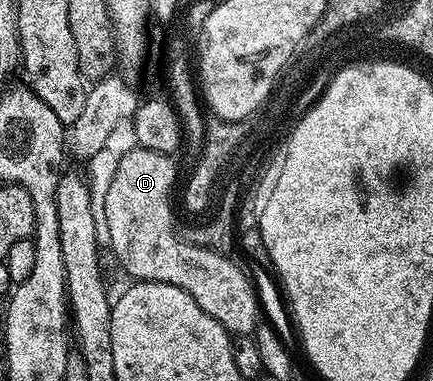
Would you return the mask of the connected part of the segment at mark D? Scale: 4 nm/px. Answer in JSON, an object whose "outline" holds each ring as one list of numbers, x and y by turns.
{"outline":[[133,148,118,162,118,167,114,170,114,175,108,178,108,192,106,193,106,203,104,204,104,212,106,213,106,221,104,223,104,234,110,237,110,250,118,257,118,262,131,274,131,279,139,282,163,282,164,284,172,284,176,288,180,288,184,292,188,292,188,296,192,296,192,300,196,300,196,304,200,308,204,308,204,312,208,312,208,316,212,316,212,320,216,320,225,329,227,334,231,336,250,336,257,331,260,325,260,307,258,304,258,291,255,290,253,281,245,269,242,270,233,262,233,257,223,256,216,253,215,250,206,250,203,246,193,246,192,243,178,238,174,235,174,230,170,227,170,189,174,186,174,158,168,154,160,152,152,152,151,150,143,150,141,148]]}

